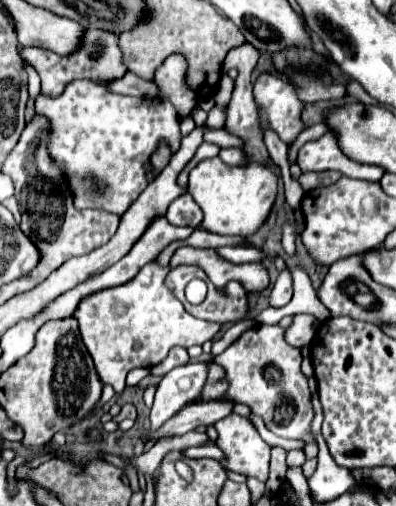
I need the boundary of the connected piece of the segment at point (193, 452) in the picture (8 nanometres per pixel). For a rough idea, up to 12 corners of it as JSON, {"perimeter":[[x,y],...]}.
{"perimeter":[[215,442],[190,447],[182,452],[191,459],[221,461],[222,450]]}

